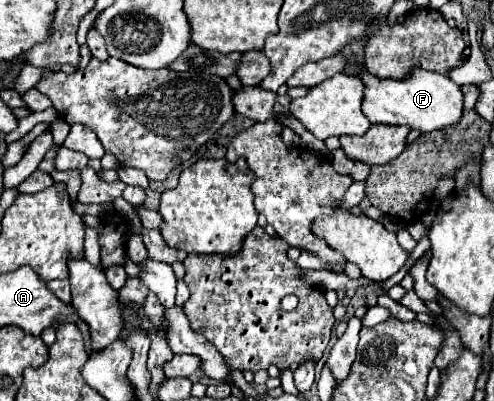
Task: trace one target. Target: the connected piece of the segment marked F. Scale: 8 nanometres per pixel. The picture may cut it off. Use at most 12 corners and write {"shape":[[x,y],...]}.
{"shape":[[362,73],[362,113],[420,133],[456,125],[464,93],[448,77]]}

